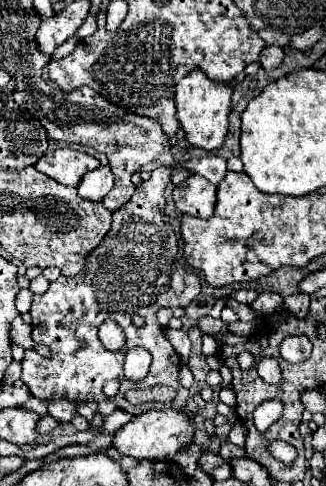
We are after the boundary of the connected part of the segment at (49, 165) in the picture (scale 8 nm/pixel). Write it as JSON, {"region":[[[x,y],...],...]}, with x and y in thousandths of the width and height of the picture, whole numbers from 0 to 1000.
{"region":[[[196,302],[196,307],[135,315],[135,323],[123,323],[123,331],[110,335],[110,348],[190,381],[233,385],[245,377],[245,368],[270,352],[294,348],[301,340],[307,340],[307,331],[294,323],[282,323],[258,311]]]}

